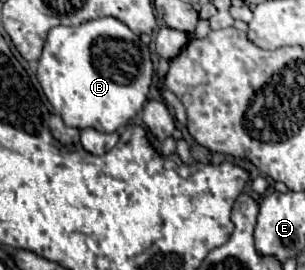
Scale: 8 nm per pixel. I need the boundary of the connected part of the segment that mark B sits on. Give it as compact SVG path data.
M97 18L79 26L55 26L49 32L39 58L37 80L67 126L117 132L147 102L153 62L149 48L123 22Z

